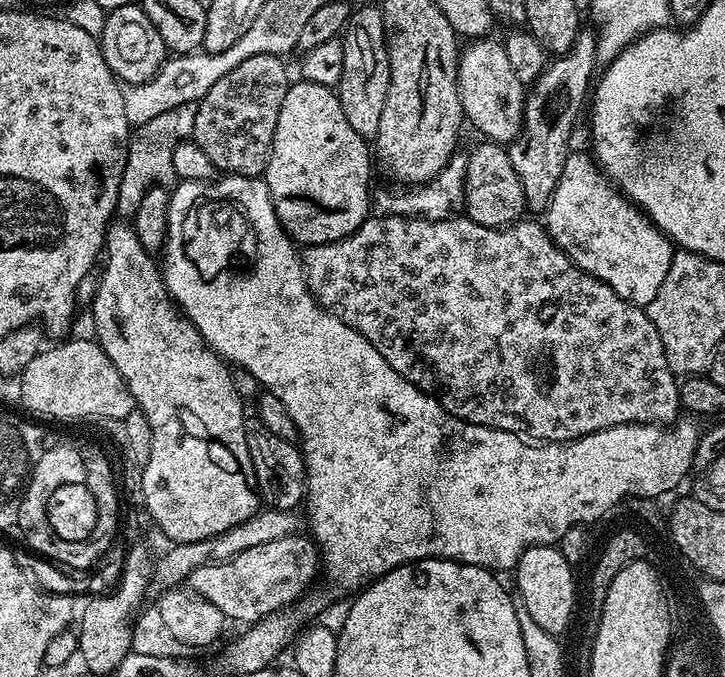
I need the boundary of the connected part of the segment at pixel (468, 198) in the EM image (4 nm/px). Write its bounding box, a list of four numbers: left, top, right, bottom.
[463,142,526,228]

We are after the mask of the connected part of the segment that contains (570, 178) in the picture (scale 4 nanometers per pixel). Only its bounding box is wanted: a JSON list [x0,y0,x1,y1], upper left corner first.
[542,151,674,306]

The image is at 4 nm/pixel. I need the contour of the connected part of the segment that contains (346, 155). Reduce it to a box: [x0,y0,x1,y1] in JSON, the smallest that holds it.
[263,78,374,246]

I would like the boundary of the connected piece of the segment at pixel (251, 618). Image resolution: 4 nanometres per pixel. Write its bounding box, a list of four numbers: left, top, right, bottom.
[186,534,322,626]

